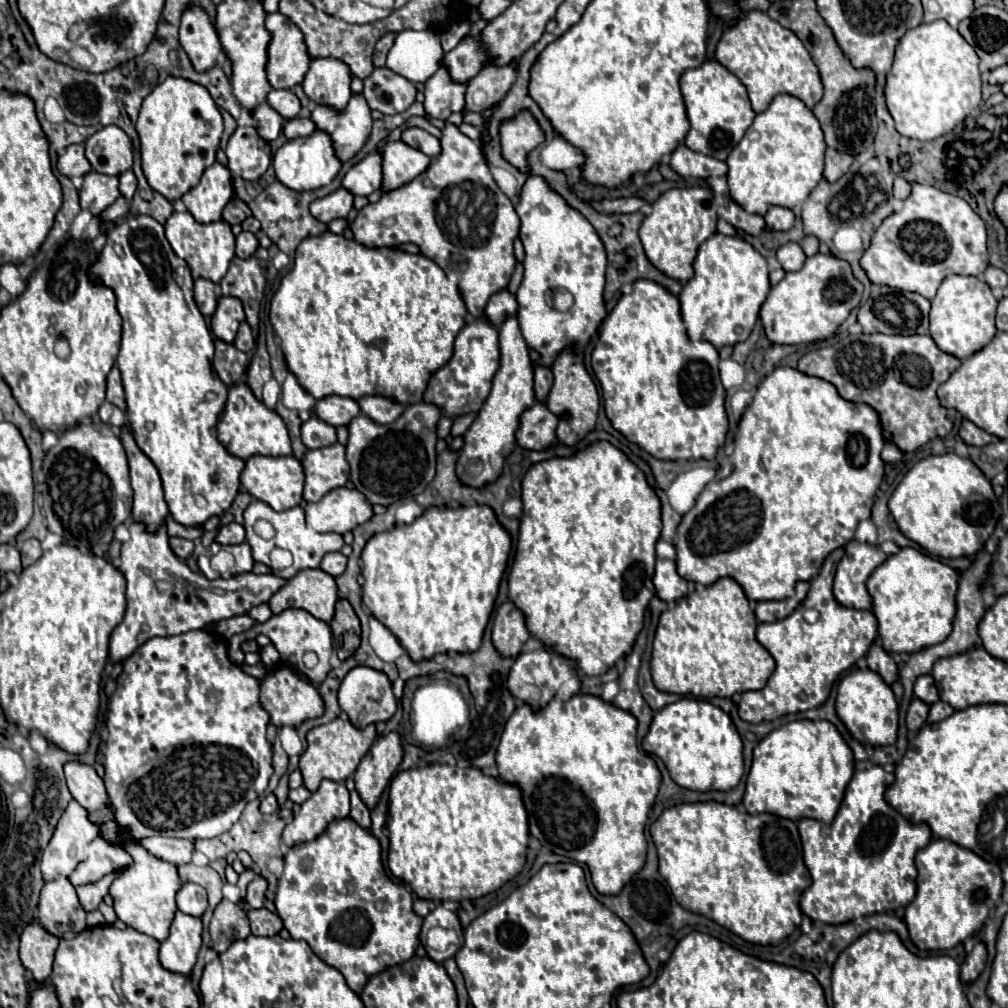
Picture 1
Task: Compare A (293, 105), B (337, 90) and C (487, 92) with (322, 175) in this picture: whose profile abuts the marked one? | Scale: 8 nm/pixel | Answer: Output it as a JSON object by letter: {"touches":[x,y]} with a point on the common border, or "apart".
{"A":"apart","B":"apart","C":"apart"}

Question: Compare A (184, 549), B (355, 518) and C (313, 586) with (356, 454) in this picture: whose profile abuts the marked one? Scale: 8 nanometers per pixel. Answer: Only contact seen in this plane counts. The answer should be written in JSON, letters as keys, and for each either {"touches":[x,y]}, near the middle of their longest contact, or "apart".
{"A":"apart","B":{"touches":[364,496]},"C":"apart"}

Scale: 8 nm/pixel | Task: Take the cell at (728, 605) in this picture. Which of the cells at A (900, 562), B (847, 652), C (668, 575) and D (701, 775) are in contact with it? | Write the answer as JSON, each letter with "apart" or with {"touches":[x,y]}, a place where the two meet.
{"A":"apart","B":{"touches":[771,657]},"C":{"touches":[678,600]},"D":{"touches":[696,698]}}

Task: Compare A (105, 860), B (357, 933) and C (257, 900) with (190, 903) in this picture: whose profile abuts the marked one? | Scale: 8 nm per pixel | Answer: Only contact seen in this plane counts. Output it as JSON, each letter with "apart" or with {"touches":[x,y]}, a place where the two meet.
{"A":"apart","B":"apart","C":"apart"}

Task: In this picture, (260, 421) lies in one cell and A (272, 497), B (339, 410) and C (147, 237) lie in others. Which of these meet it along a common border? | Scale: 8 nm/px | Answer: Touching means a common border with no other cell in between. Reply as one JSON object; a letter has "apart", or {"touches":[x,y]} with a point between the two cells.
{"A":{"touches":[268,455]},"B":"apart","C":{"touches":[216,431]}}

